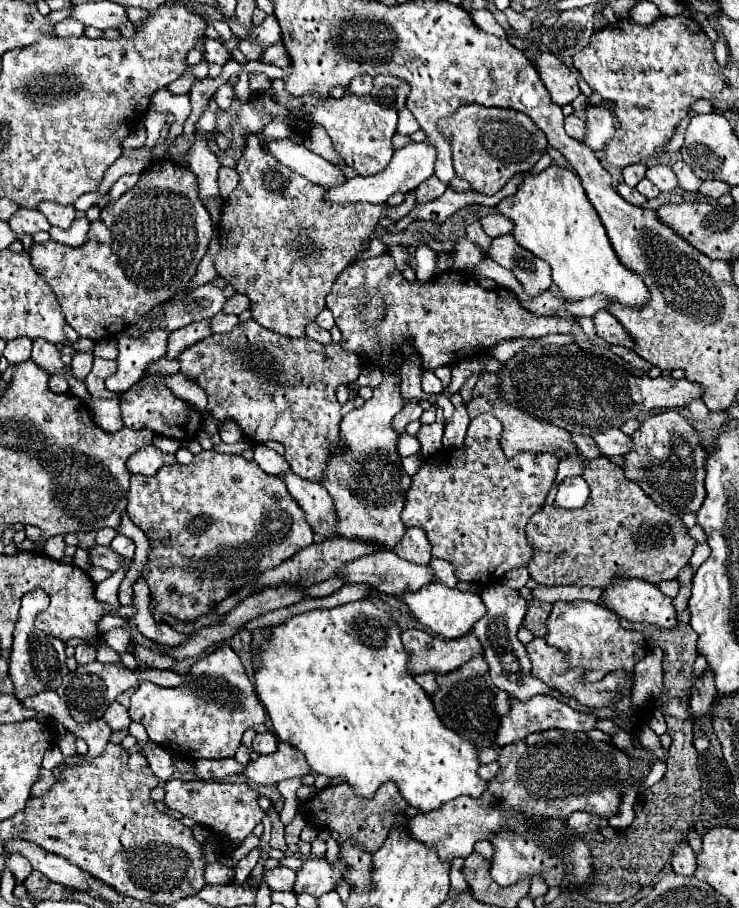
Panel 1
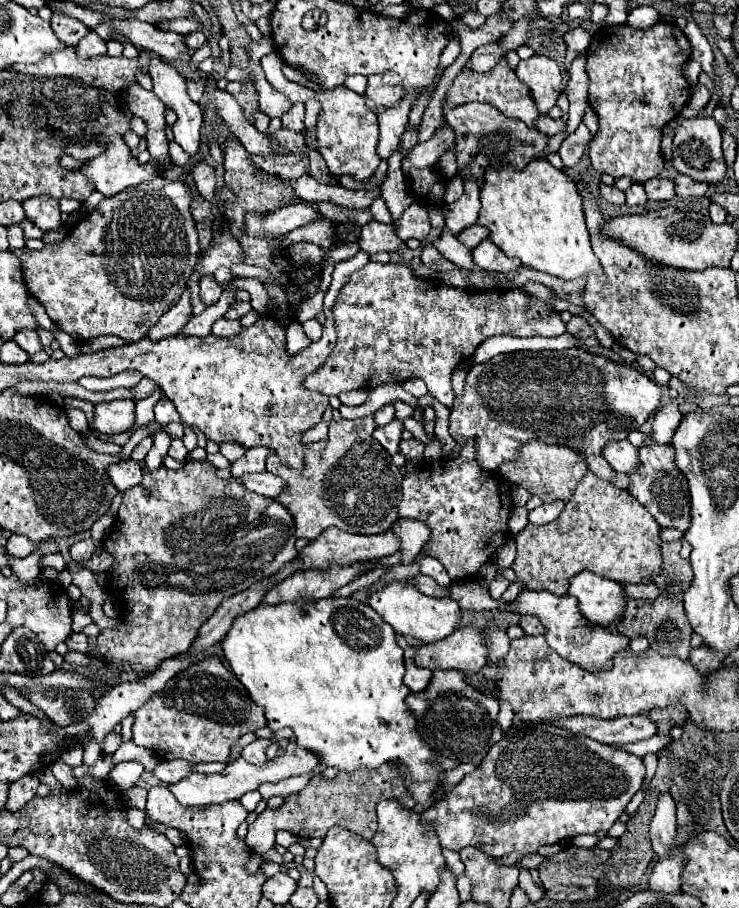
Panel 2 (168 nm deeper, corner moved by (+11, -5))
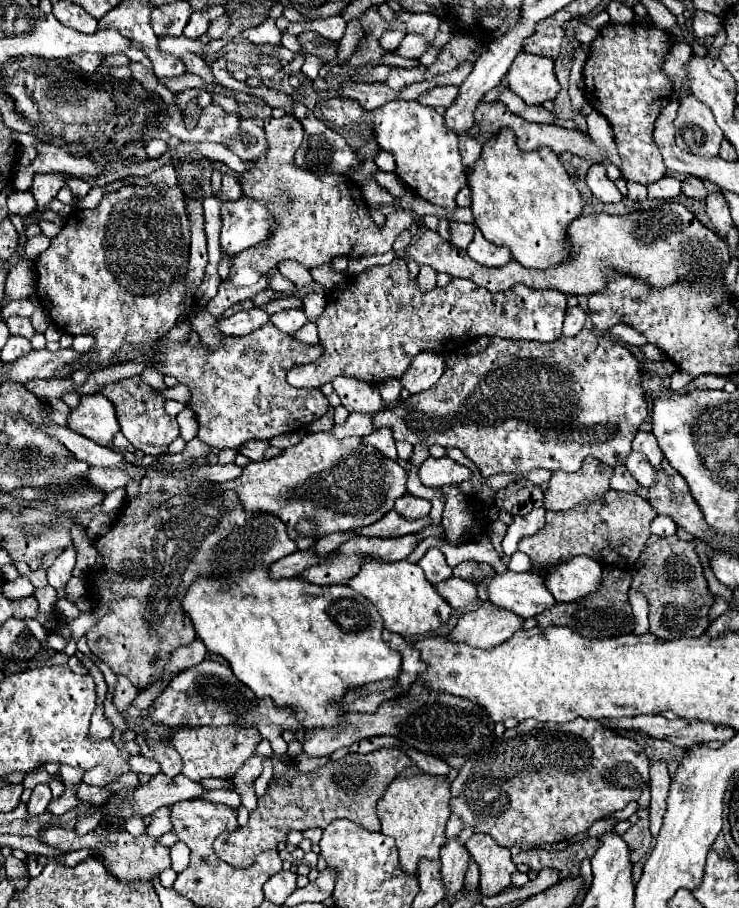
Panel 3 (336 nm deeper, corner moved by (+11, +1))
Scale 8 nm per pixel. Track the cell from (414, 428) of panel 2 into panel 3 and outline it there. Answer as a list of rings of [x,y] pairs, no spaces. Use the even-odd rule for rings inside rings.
[[[334,377],[332,387],[350,413],[376,413],[384,410],[382,397],[376,385],[354,377]]]

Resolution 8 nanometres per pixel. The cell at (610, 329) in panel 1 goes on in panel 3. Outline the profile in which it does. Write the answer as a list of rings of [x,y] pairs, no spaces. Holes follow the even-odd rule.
[[[568,307],[564,317],[564,333],[566,337],[574,337],[584,327],[584,311],[580,307]]]

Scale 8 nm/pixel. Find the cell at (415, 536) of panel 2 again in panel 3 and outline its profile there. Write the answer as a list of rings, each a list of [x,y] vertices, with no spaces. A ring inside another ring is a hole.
[[[406,493],[406,495],[402,495],[402,497],[396,501],[394,511],[396,511],[398,515],[406,517],[406,519],[420,519],[420,517],[424,517],[426,513],[430,513],[430,501],[418,499],[418,497]]]

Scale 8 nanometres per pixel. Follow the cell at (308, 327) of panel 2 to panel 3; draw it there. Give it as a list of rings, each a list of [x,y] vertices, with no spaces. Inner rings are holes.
[[[306,323],[304,327],[298,329],[298,333],[294,333],[294,339],[302,345],[316,345],[318,343],[318,331],[316,331],[316,325],[314,323]]]

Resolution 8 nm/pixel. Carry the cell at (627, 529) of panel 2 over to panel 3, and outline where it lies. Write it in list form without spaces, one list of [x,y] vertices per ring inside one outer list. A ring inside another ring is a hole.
[[[610,489],[606,495],[588,505],[576,505],[570,511],[546,511],[546,525],[538,533],[520,541],[520,551],[532,559],[532,571],[542,573],[544,567],[560,559],[586,555],[606,565],[634,563],[650,537],[650,523],[656,511],[640,495]]]

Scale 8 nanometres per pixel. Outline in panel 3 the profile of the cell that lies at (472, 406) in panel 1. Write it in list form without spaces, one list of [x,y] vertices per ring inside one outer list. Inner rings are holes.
[[[584,327],[578,335],[574,337],[558,337],[552,343],[540,343],[540,341],[512,341],[512,339],[500,339],[500,337],[490,337],[488,345],[476,353],[460,353],[452,359],[452,355],[446,355],[446,369],[444,375],[438,379],[438,385],[434,385],[434,389],[426,389],[426,393],[418,393],[412,395],[406,401],[398,401],[396,405],[384,409],[382,413],[374,413],[374,429],[390,429],[396,441],[406,441],[410,445],[418,445],[424,443],[426,447],[432,445],[442,445],[442,447],[456,447],[460,449],[468,459],[472,459],[476,463],[476,467],[480,469],[482,477],[492,477],[496,473],[518,473],[524,475],[532,469],[550,469],[550,471],[578,471],[580,463],[586,457],[596,457],[606,465],[624,465],[630,449],[630,443],[638,431],[638,427],[644,423],[644,419],[648,417],[648,409],[646,409],[646,397],[644,397],[644,389],[640,385],[642,377],[640,369],[638,369],[638,361],[634,359],[634,355],[622,347],[620,343],[612,341],[610,337],[598,337],[600,333],[596,333],[592,327]]]

